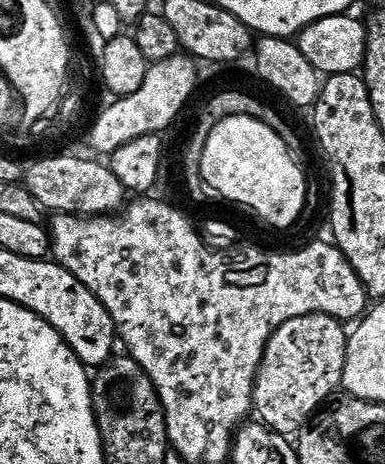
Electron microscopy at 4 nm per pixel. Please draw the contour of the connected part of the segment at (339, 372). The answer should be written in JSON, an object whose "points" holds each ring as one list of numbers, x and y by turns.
{"points":[[312,313,283,323,271,335,255,379,253,409,261,416,260,424,282,435,304,429,305,422,341,389,348,346,346,326,329,313]]}

